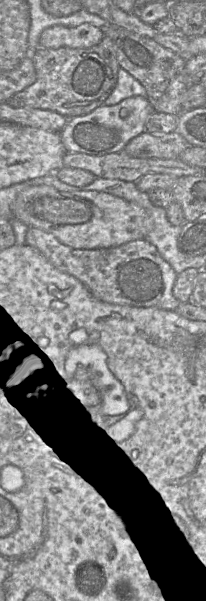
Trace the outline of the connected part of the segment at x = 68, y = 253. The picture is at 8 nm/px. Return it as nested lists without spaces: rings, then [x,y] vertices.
[[[29,227],[26,232],[26,245],[39,251],[58,270],[81,281],[90,293],[100,301],[139,308],[156,307],[170,311],[176,310],[180,305],[180,302],[173,295],[177,273],[162,258],[157,248],[144,238],[110,248],[74,249],[61,243],[55,236],[44,230]]]

